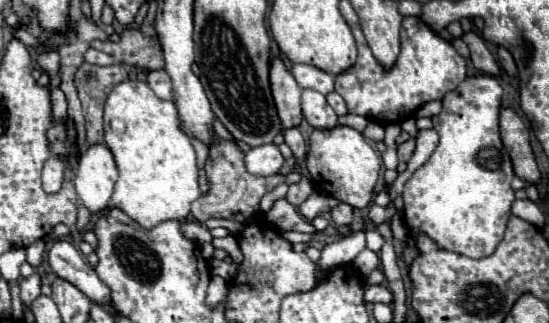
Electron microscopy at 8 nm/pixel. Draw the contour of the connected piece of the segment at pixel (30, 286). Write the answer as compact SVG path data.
M33 273L31 277L21 279L19 287L21 287L21 301L25 307L29 307L33 303L33 299L37 299L41 295L41 277L37 273Z

